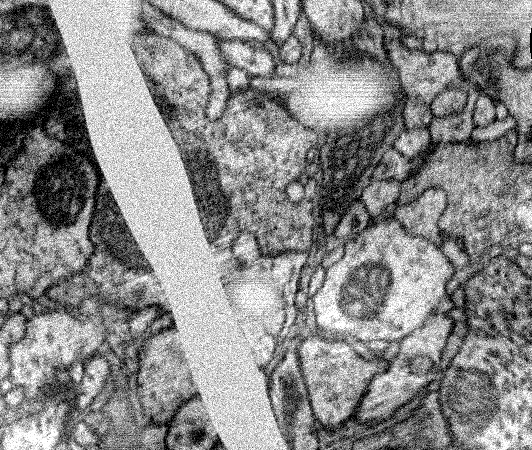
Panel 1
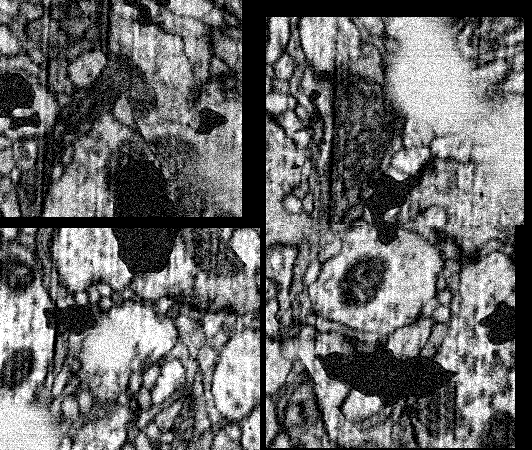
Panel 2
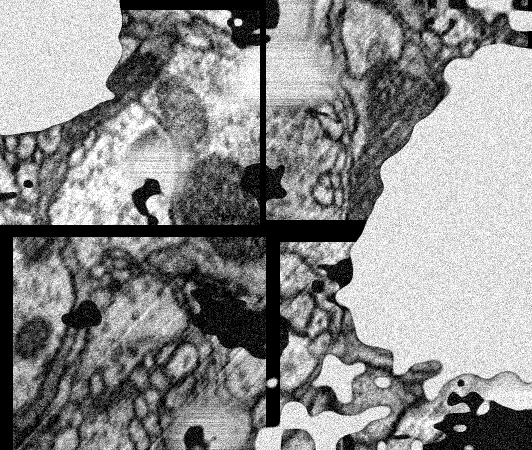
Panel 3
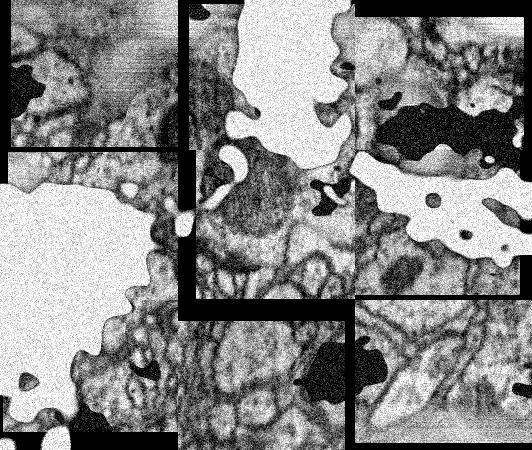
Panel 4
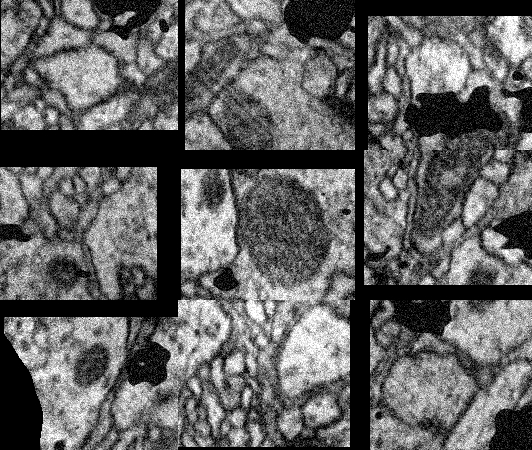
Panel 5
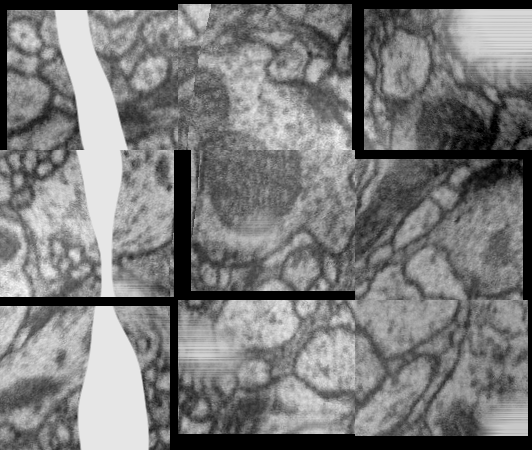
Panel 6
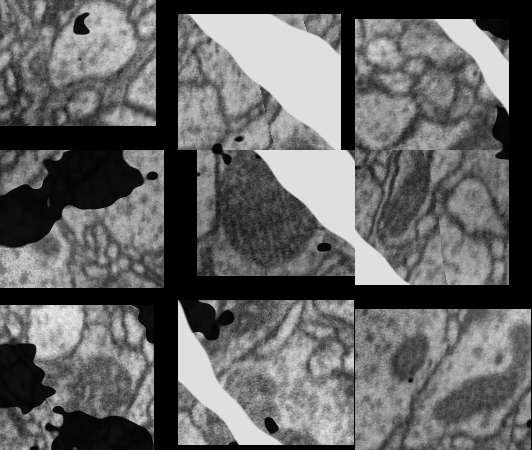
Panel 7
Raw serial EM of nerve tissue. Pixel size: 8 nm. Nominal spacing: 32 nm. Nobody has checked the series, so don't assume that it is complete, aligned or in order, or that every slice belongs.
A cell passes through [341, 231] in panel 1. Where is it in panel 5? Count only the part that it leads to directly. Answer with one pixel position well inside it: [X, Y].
[456, 231]

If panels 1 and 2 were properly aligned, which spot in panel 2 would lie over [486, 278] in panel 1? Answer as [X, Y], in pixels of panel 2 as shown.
[480, 276]

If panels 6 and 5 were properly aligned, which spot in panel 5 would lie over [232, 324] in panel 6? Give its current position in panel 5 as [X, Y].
[297, 360]

